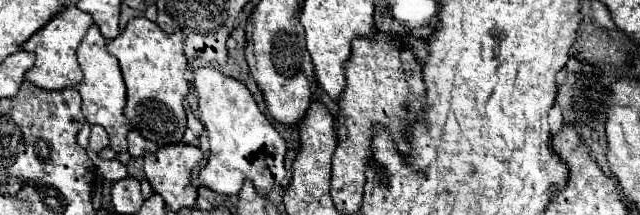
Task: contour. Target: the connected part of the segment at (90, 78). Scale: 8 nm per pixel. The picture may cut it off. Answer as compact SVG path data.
M91 24L91 28L87 30L87 34L77 50L77 58L79 58L79 66L85 74L83 82L77 86L77 90L83 98L85 120L89 124L103 126L109 134L109 140L111 140L109 146L115 152L125 152L127 150L127 134L129 134L129 130L133 130L131 122L123 114L123 110L125 110L125 84L123 84L123 78L119 72L119 64L117 64L115 56L111 56L105 50L105 38L101 36L101 32L95 24Z

